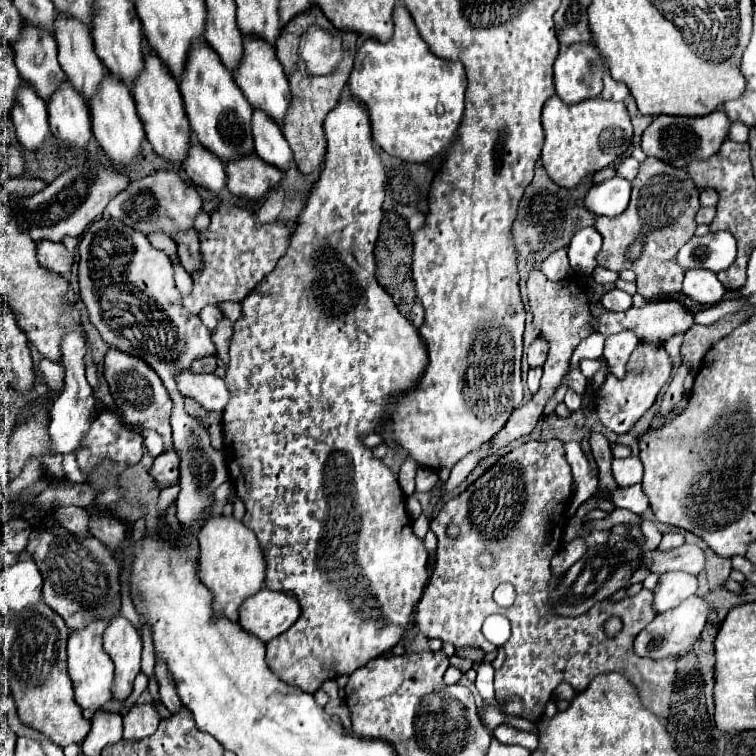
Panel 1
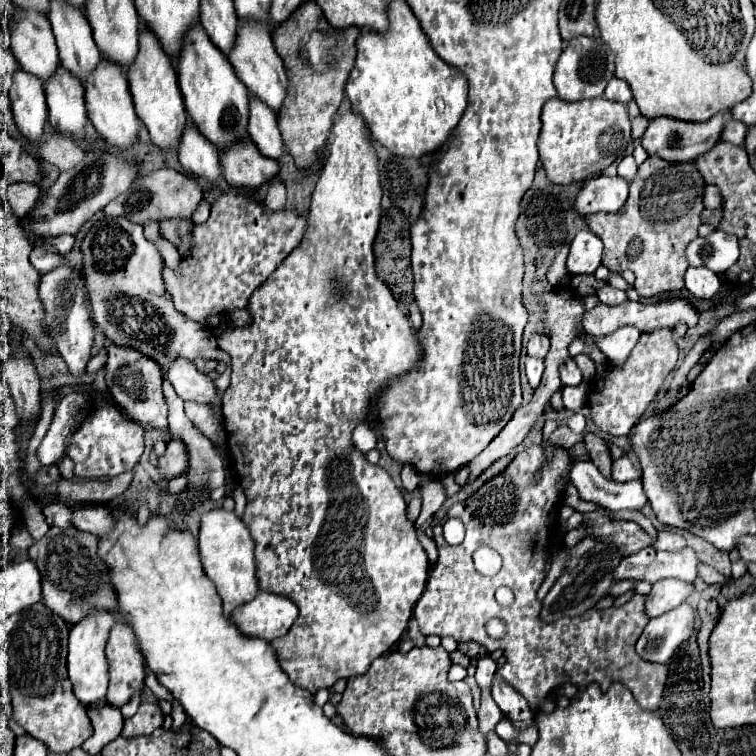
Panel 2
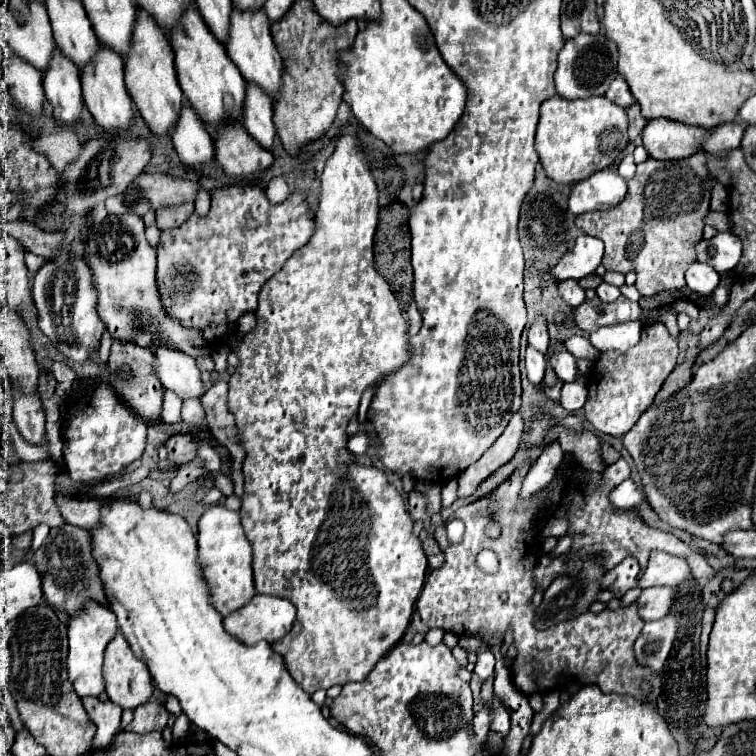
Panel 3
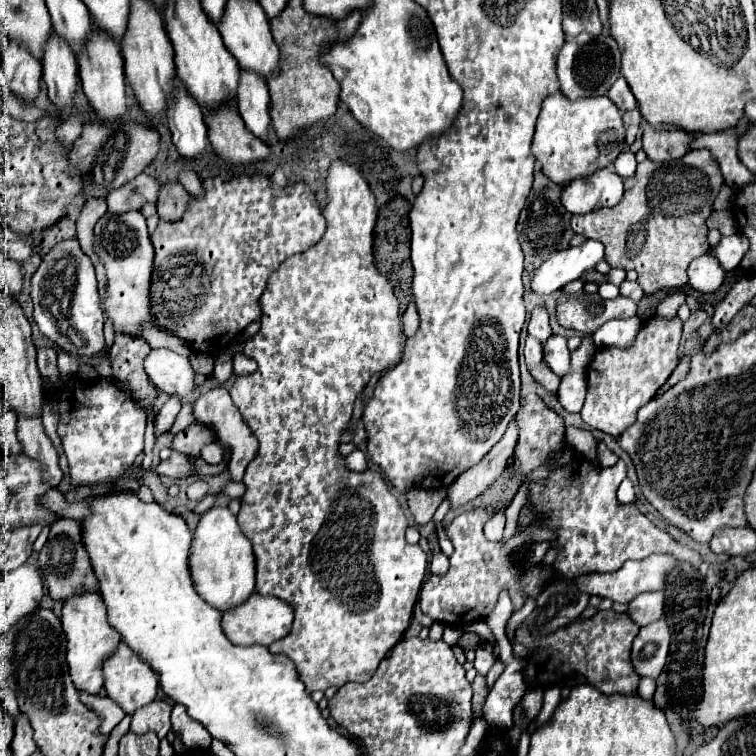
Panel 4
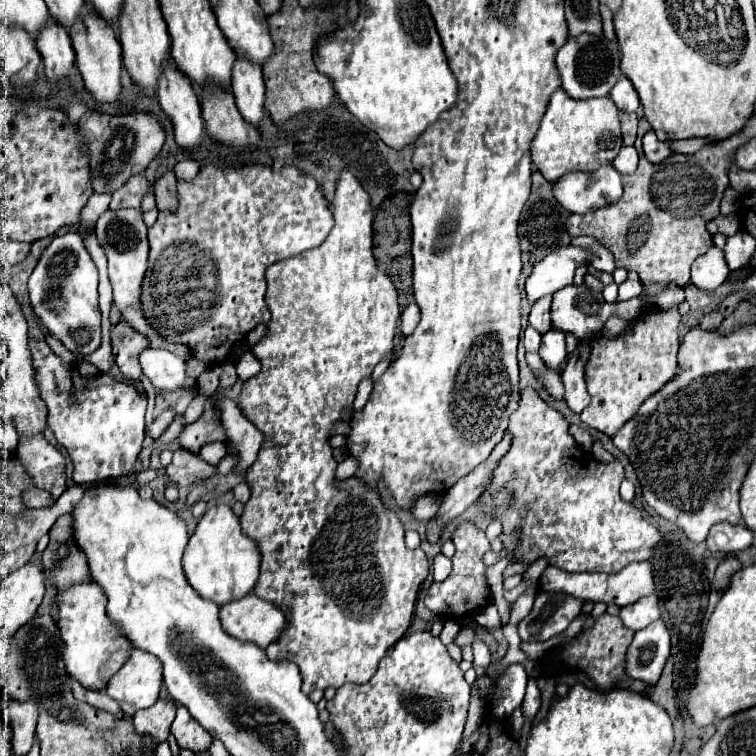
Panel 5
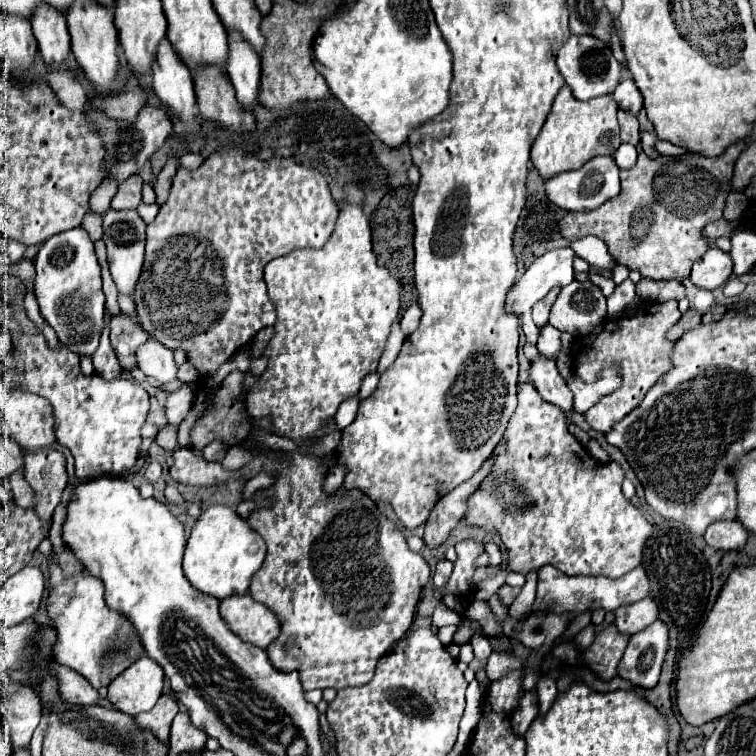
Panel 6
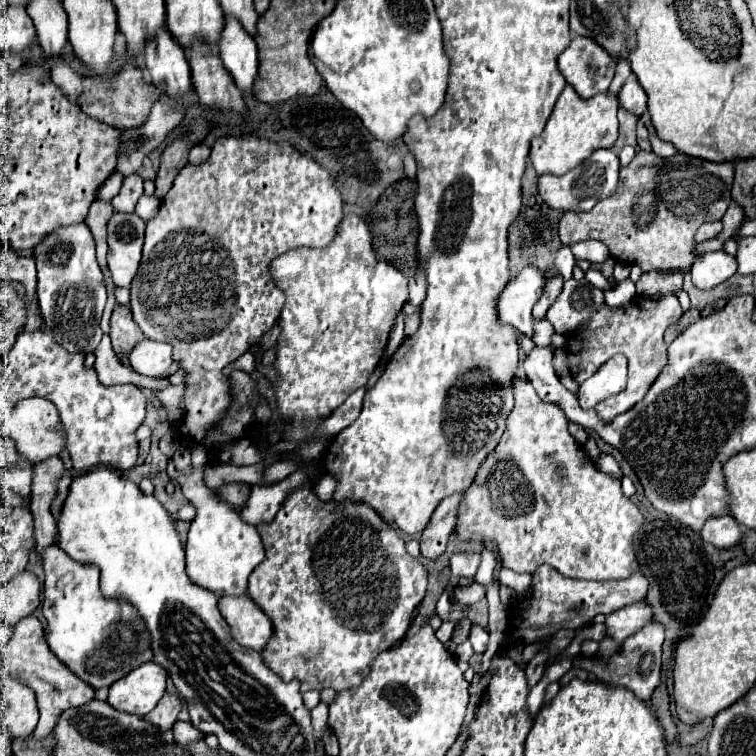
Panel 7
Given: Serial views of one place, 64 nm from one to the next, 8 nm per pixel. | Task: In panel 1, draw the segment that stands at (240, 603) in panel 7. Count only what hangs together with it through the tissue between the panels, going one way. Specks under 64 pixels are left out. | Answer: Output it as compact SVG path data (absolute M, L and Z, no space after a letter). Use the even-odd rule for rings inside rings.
M262 588L240 606L240 628L262 642L270 642L286 632L300 616L300 604L294 596Z

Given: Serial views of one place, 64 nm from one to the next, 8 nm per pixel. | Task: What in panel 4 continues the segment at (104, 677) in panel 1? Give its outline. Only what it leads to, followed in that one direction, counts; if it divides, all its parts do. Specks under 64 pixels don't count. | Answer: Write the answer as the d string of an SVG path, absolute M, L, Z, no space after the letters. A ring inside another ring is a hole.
M80 594L76 598L70 598L64 602L62 608L62 626L68 640L68 654L66 662L70 668L70 678L78 692L98 694L102 690L102 662L114 652L116 644L120 642L120 634L116 634L116 628L110 626L106 604L98 594Z

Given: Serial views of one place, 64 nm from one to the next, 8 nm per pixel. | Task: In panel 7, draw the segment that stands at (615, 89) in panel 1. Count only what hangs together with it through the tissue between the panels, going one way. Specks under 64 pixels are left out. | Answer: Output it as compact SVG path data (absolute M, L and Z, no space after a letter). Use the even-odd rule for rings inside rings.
M628 80L622 86L622 90L618 92L618 102L624 110L628 110L636 116L642 116L642 112L646 110L646 94L636 80Z

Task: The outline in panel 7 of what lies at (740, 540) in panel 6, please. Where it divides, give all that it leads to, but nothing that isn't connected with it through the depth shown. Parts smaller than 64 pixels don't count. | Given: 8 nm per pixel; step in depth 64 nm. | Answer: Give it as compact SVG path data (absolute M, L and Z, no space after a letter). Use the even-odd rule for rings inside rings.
M732 516L710 518L700 534L706 542L710 542L716 548L732 548L732 546L740 544L740 540L744 536L738 522Z

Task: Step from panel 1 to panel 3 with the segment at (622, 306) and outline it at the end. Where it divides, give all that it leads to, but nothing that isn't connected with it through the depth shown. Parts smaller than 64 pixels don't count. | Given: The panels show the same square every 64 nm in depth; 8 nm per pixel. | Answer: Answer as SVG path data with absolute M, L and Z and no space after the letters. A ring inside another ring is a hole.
M602 282L602 284L596 288L596 294L598 294L598 298L604 300L604 302L614 302L616 298L620 298L620 288Z

